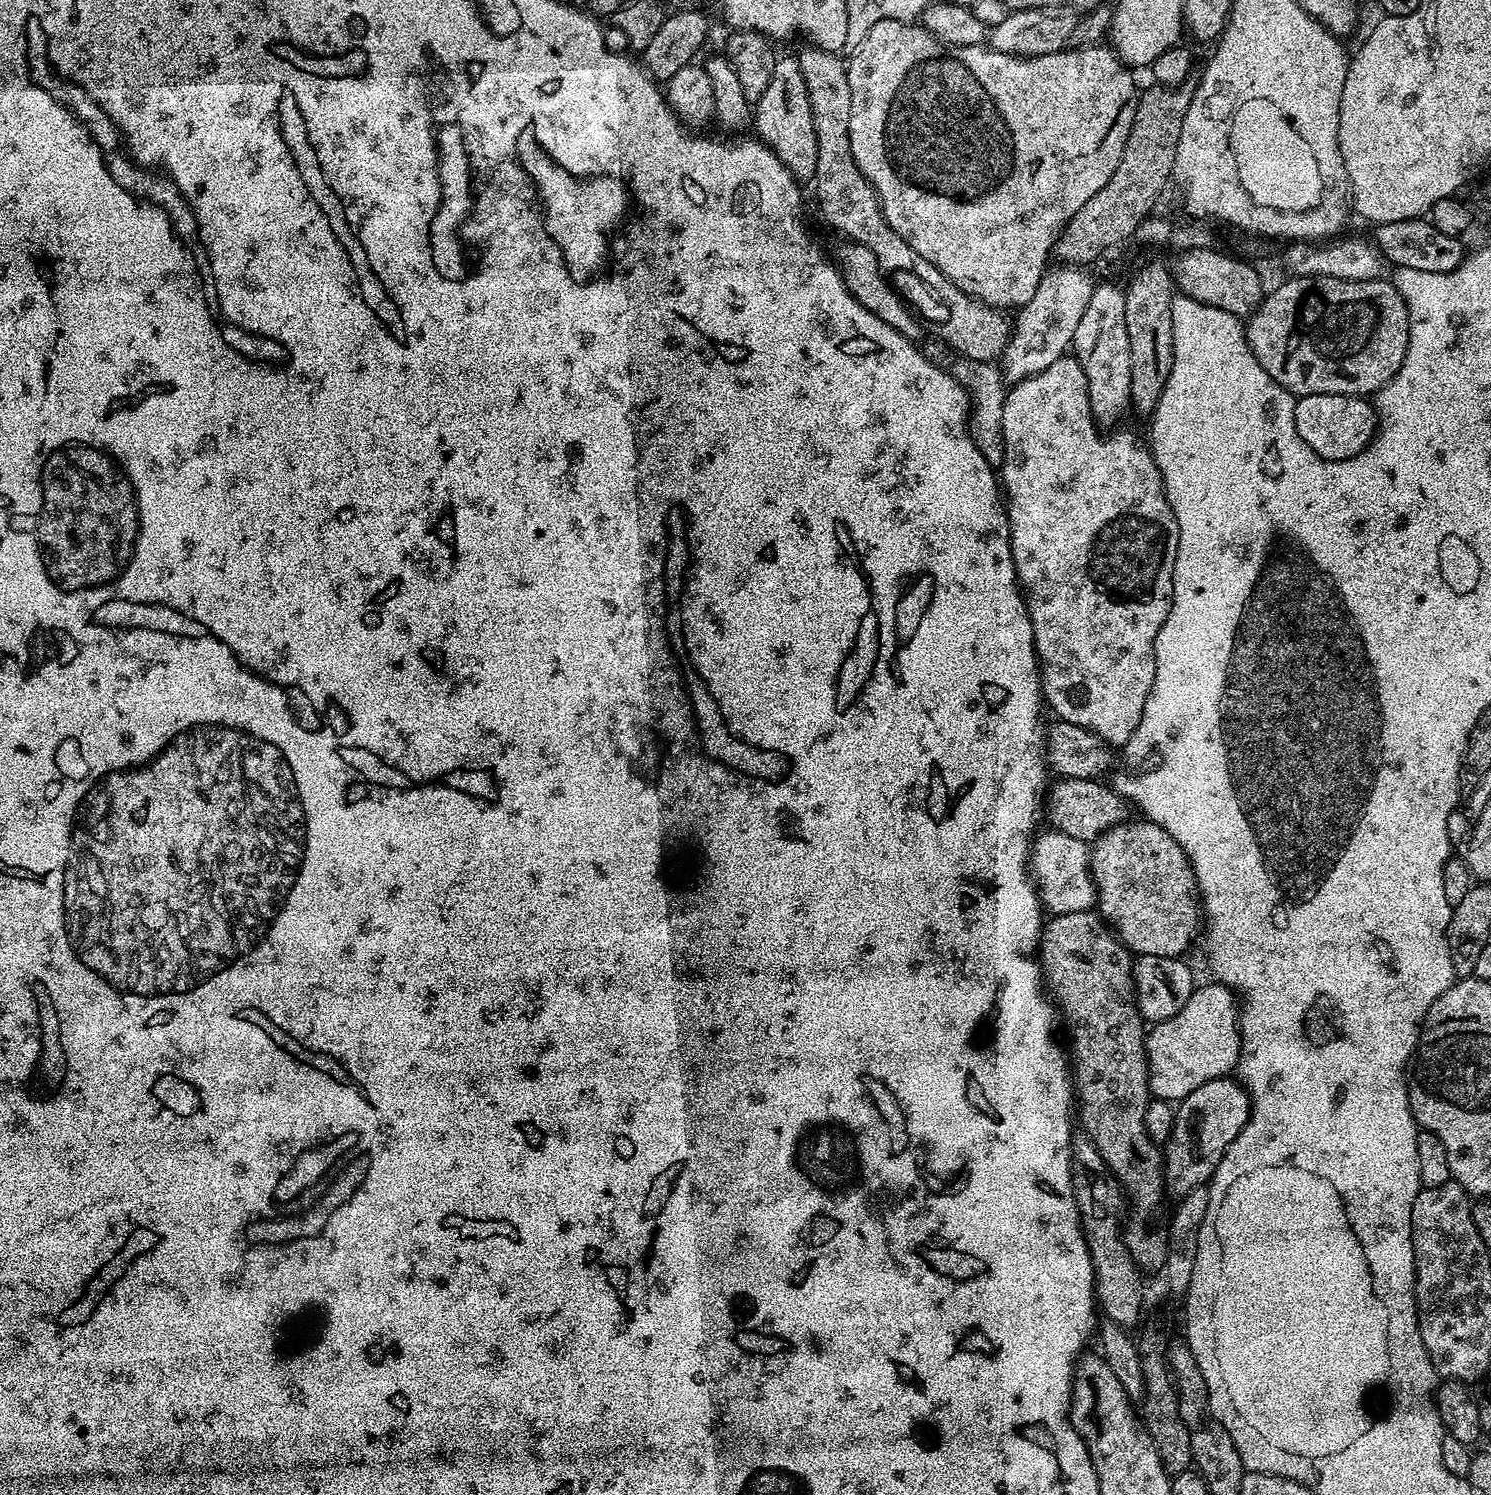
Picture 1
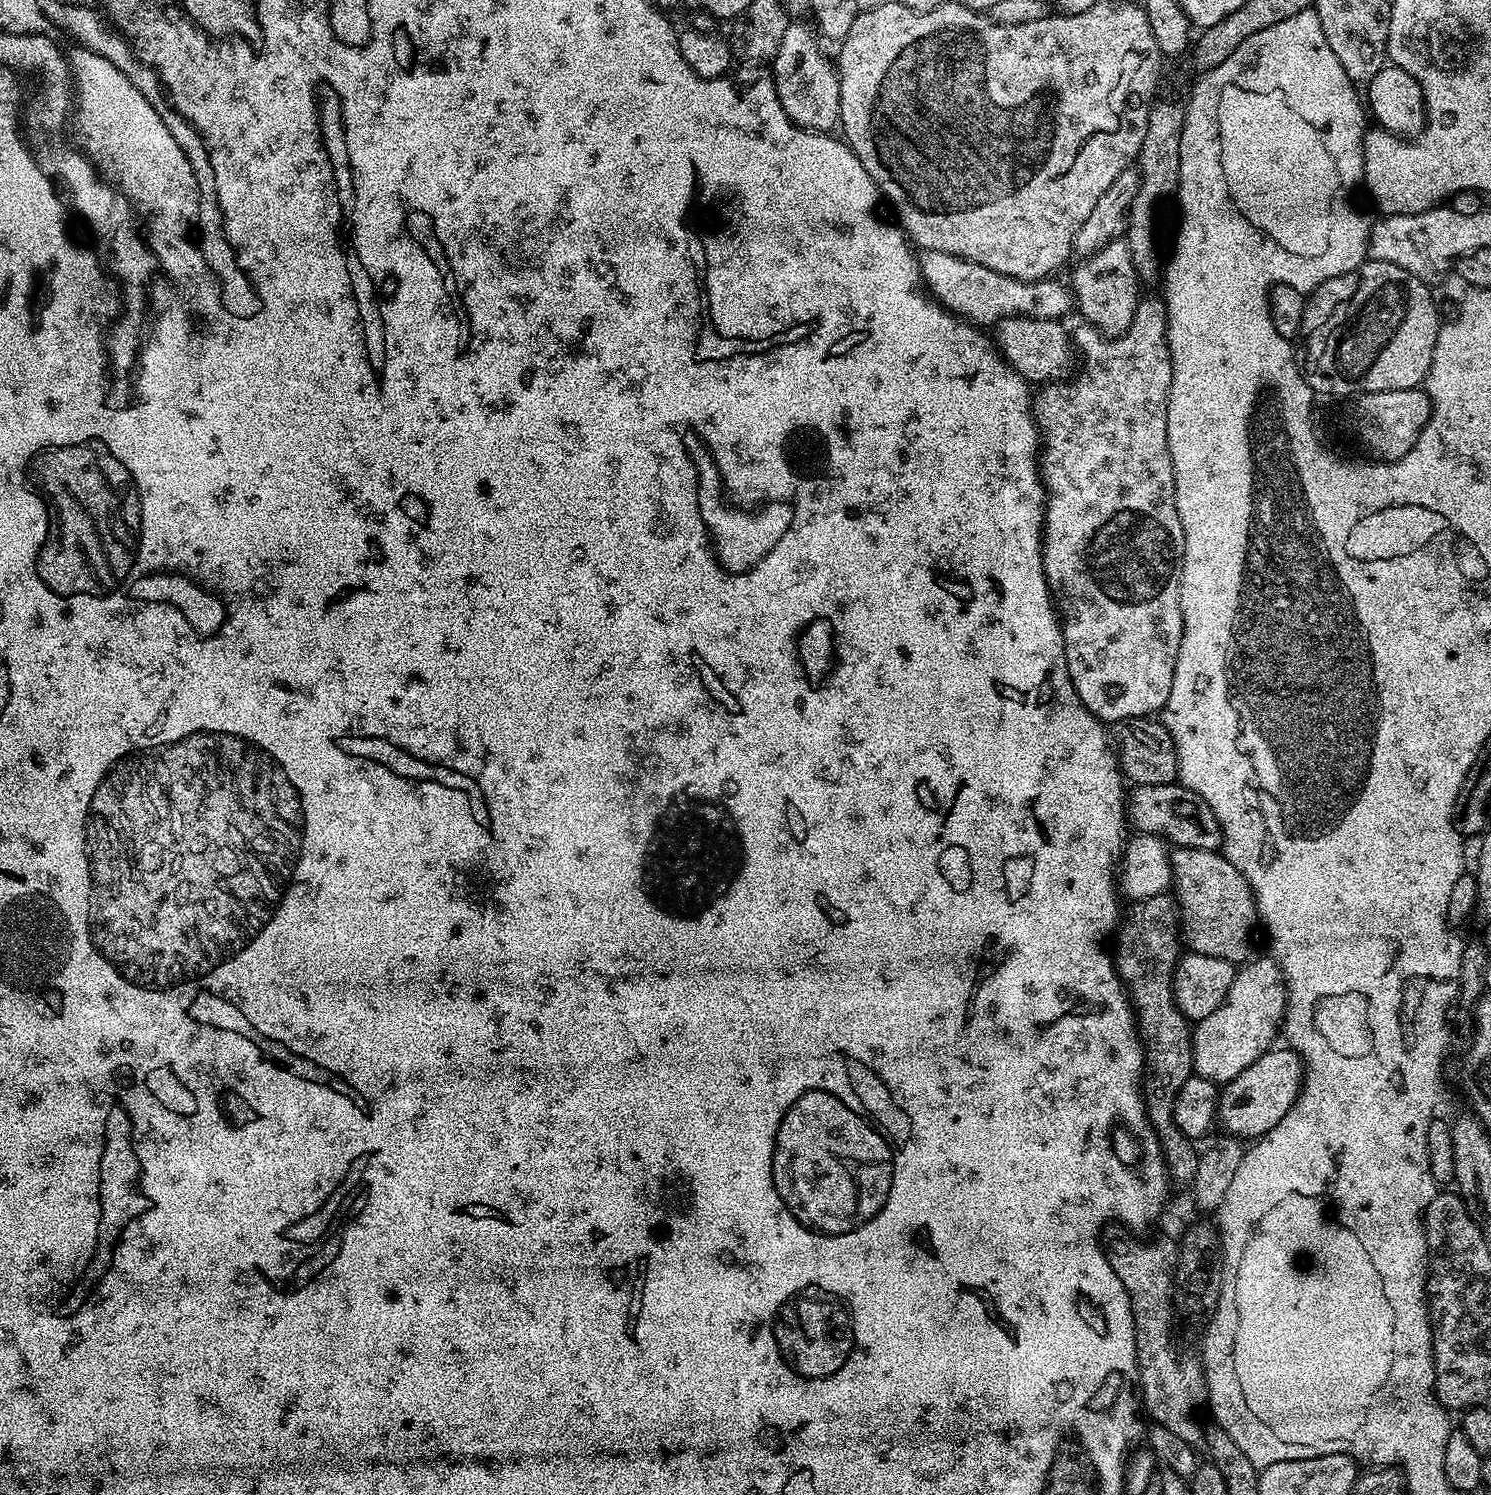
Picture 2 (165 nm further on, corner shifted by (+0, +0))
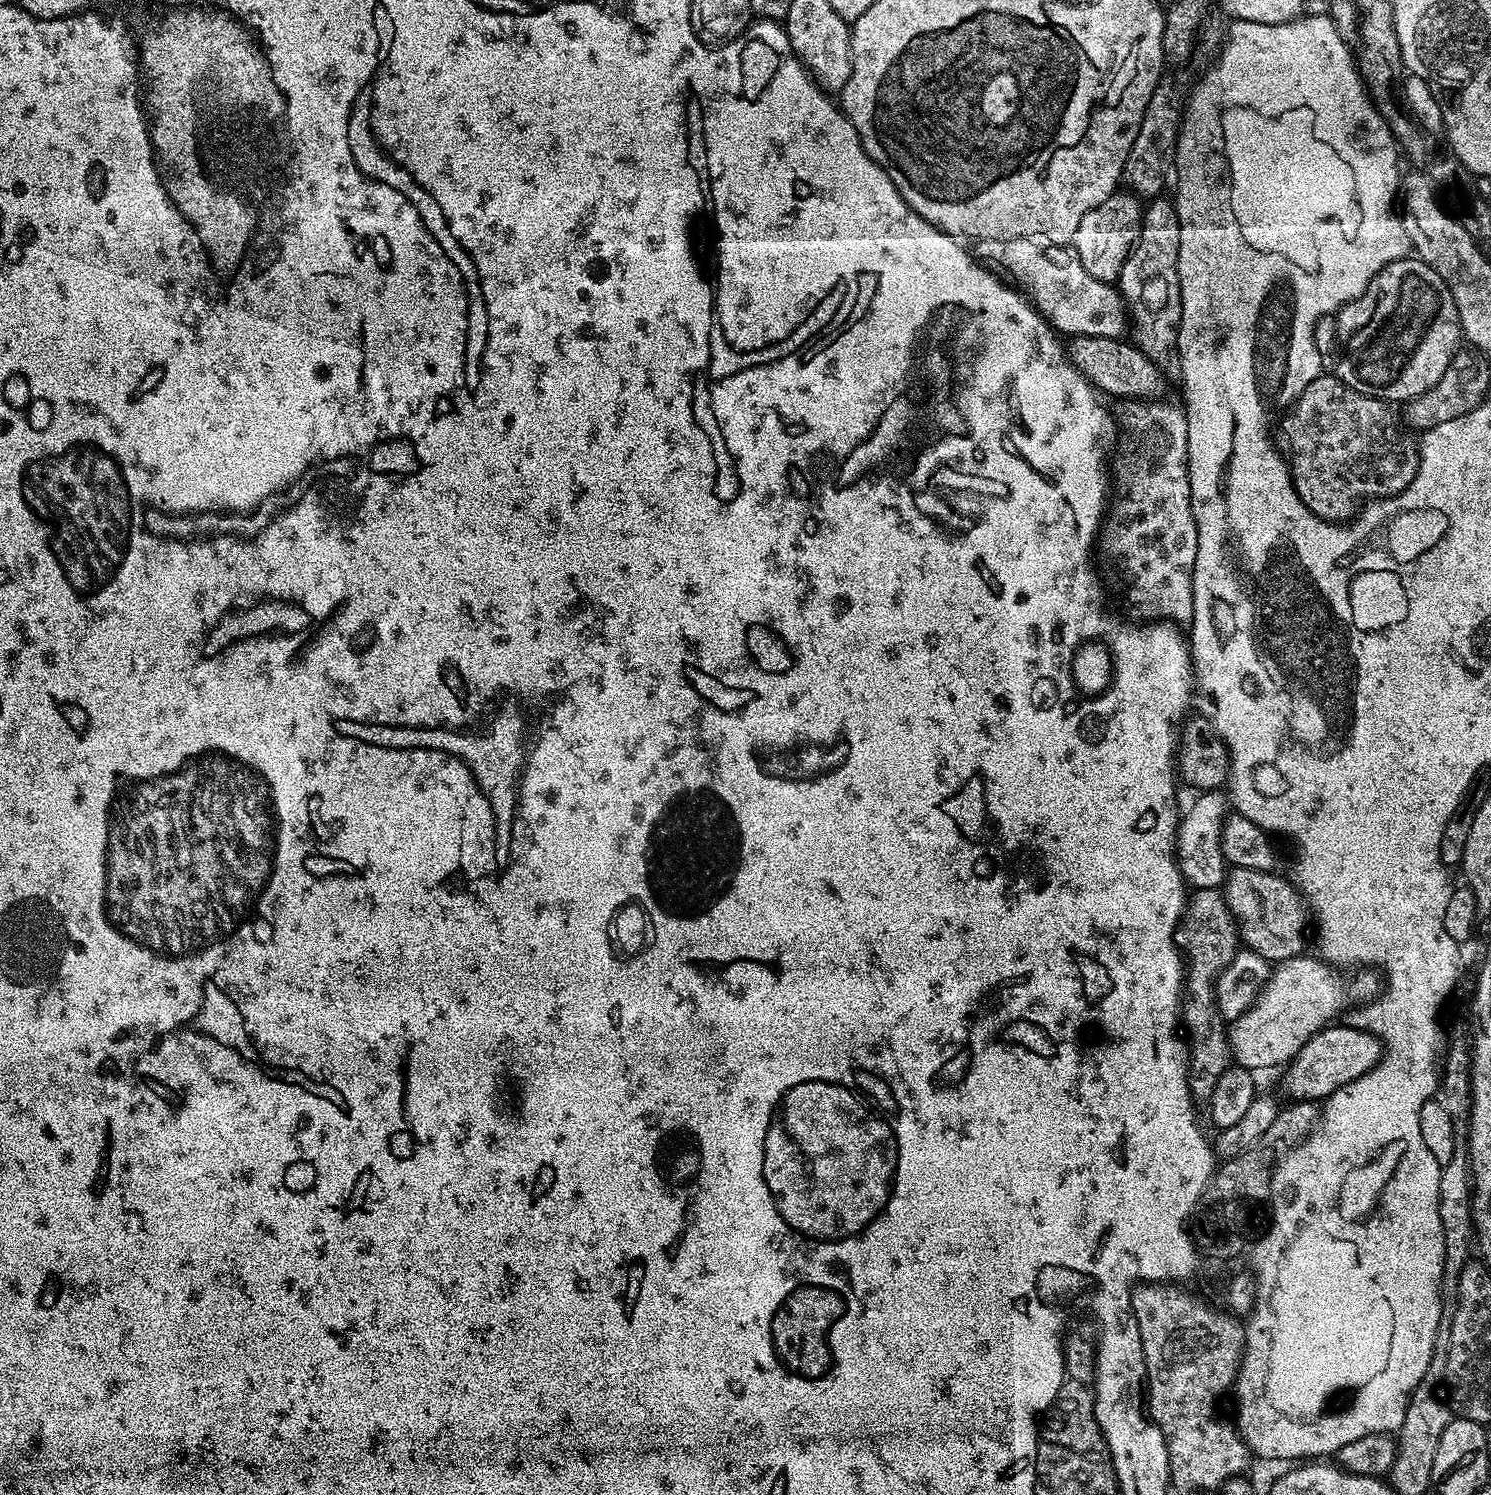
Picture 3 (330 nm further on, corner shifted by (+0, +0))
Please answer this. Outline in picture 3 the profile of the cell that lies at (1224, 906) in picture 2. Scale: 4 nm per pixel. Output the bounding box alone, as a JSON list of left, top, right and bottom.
[1222,868,1310,962]

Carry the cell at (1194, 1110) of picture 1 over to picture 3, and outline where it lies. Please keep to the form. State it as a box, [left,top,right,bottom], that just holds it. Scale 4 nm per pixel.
[1283,1022,1384,1102]

